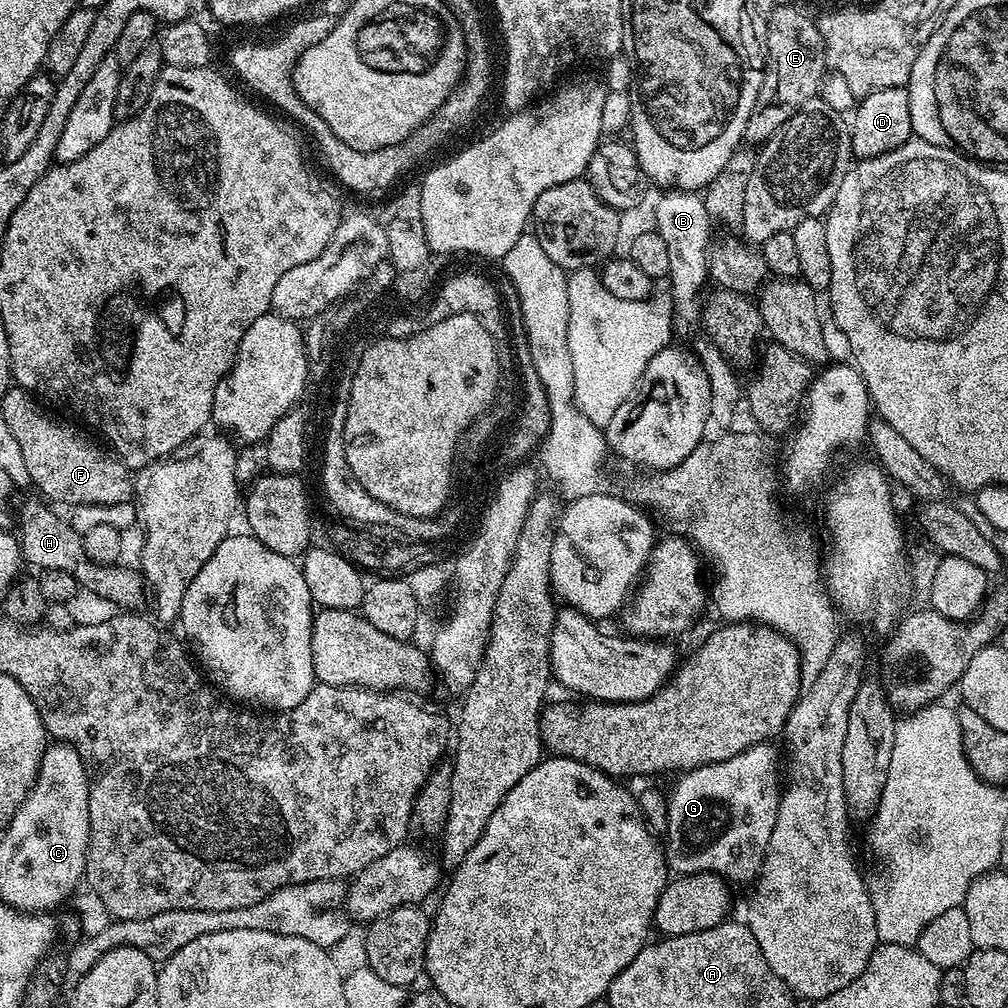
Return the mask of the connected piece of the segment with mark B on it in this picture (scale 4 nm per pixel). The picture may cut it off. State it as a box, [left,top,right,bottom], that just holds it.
[654,190,714,320]

